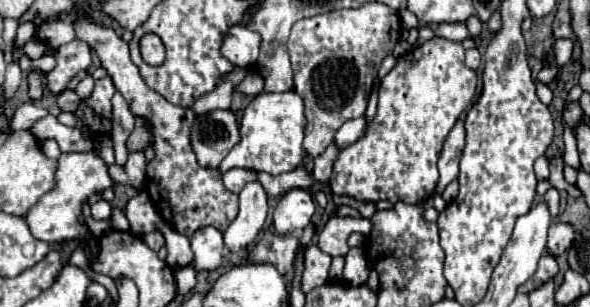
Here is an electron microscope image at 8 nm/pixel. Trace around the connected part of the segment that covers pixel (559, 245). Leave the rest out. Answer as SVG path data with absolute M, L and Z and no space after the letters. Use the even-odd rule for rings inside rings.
M552 224L548 232L548 252L562 254L572 244L572 226L570 224Z

